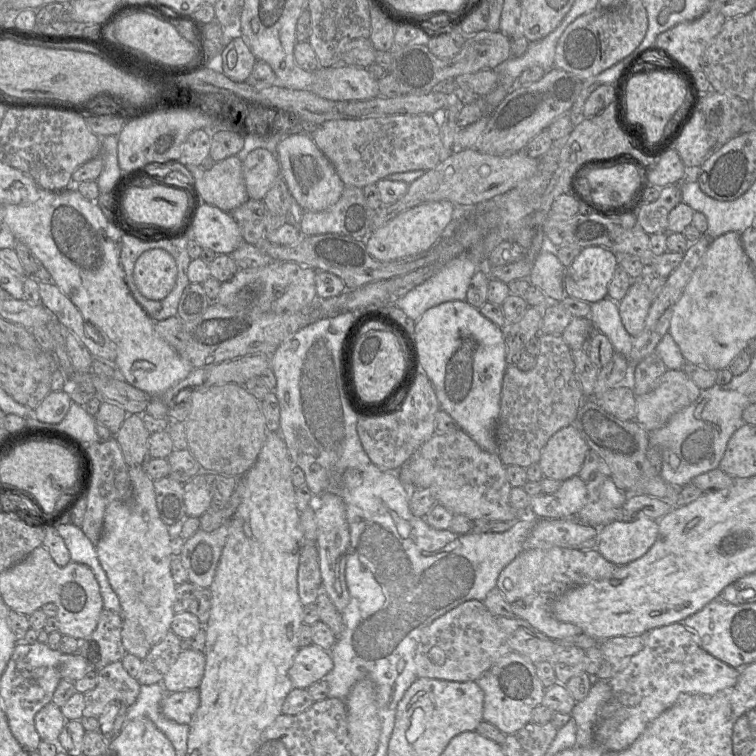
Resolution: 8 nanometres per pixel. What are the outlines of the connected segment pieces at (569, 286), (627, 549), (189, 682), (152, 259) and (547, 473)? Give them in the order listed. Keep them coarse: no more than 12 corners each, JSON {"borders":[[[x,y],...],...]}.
{"borders":[[[582,248],[566,267],[567,296],[594,303],[608,297],[619,255]],[[642,517],[599,528],[597,550],[624,566],[658,537]],[[181,651],[164,676],[169,693],[198,689],[202,651]],[[164,249],[143,252],[133,279],[147,299],[162,301],[178,275]],[[573,424],[541,452],[544,477],[578,475],[589,450]]]}

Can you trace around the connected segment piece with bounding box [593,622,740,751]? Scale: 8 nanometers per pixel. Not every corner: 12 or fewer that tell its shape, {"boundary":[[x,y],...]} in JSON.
{"boundary":[[683,624],[641,635],[608,680],[596,745],[624,750],[682,694],[713,695],[740,669]]}

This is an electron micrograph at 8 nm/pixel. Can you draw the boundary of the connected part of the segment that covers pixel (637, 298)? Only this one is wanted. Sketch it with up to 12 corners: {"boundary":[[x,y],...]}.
{"boundary":[[647,278],[618,303],[628,333],[644,328],[651,306]]}

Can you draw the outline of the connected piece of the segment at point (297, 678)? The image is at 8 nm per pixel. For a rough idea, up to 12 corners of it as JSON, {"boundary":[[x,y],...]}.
{"boundary":[[300,647],[289,668],[293,688],[307,689],[333,668],[330,651]]}

